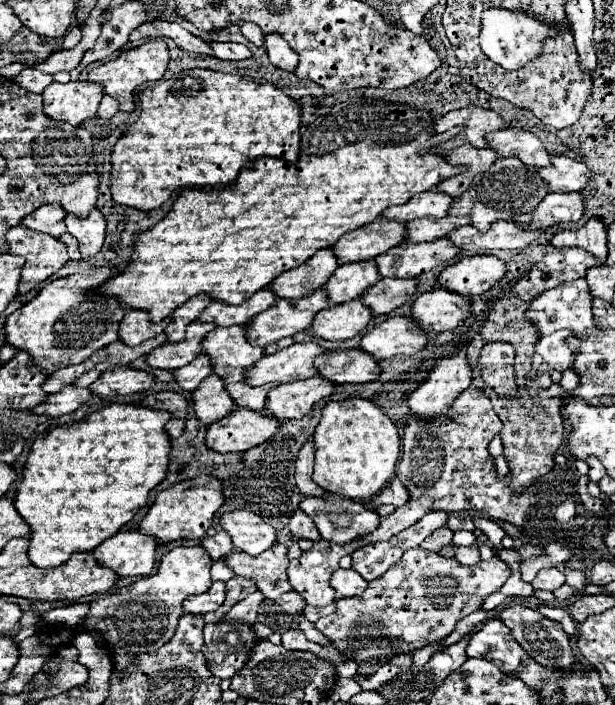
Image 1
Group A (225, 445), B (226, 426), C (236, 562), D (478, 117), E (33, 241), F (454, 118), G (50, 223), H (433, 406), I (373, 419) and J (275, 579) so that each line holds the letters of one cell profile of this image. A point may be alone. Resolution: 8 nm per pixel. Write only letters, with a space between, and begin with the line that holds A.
A B
C J
D F
E
G
H
I

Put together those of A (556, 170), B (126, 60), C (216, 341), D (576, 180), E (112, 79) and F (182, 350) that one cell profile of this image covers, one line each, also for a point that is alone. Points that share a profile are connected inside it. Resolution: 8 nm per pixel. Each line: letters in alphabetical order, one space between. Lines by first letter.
A D
B E
C
F

